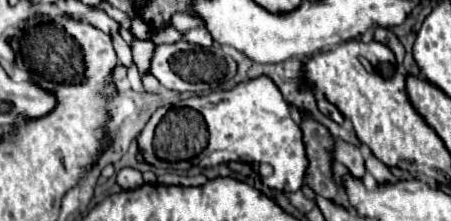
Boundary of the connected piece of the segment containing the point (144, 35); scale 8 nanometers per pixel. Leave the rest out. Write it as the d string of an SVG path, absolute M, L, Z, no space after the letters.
M132 19L132 33L134 33L138 39L150 39L150 37L152 37L150 27L148 27L142 19Z

